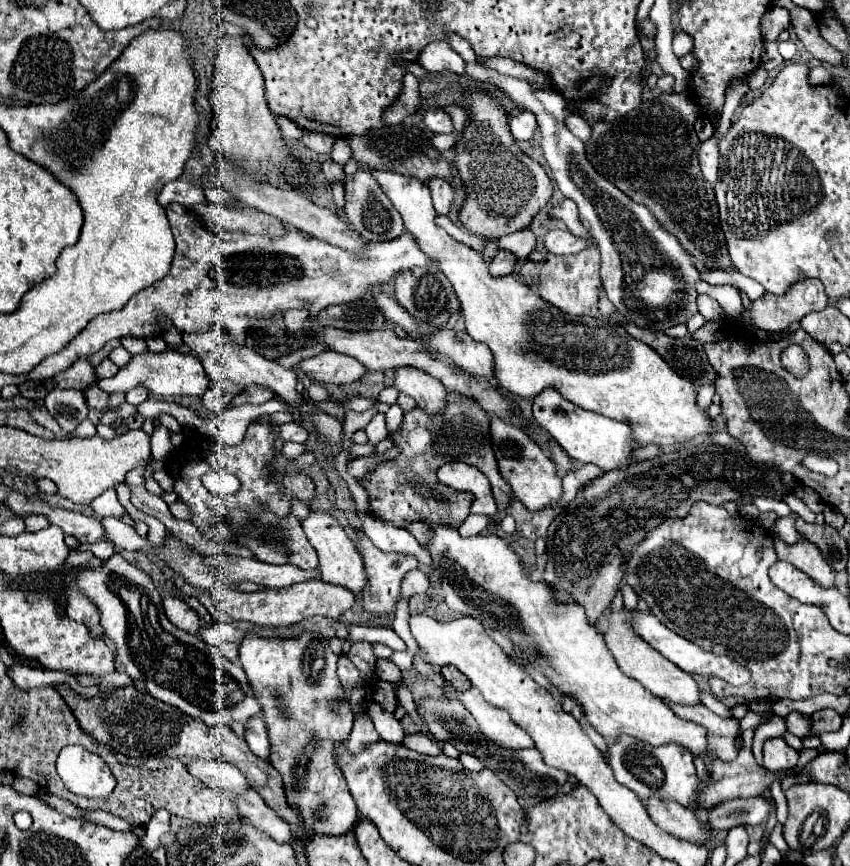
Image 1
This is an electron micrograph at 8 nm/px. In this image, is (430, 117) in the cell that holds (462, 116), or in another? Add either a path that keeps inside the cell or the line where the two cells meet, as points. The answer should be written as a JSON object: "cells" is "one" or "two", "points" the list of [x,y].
{"cells":"two","points":[[444,106],[444,109],[451,115],[451,120],[454,124],[454,133]]}

